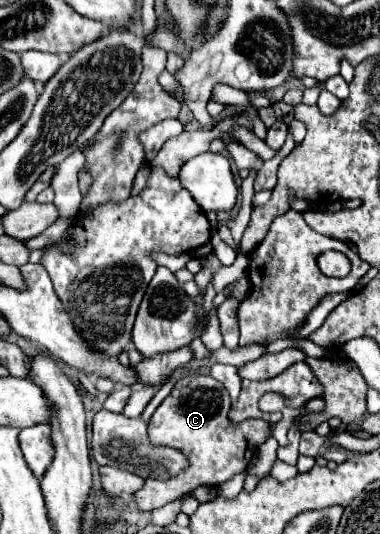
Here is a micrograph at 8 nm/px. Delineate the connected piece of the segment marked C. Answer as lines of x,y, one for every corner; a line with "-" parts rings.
187,376
187,378
179,380
175,384
175,388
171,390
171,394
159,404
159,408
151,416
151,420
149,420
149,440
153,444
169,444
171,448
183,452
183,456
187,456
189,466
183,472
179,472
179,476
171,476
171,480
147,478
143,488
139,492
135,492
135,496
133,496
137,510
161,508
161,506
177,500
179,496
197,490
199,486
221,486
223,482
231,480
235,474
245,472
245,468
251,460
249,454
253,454
255,448
259,444
263,444
267,438
269,438
269,422
265,422
265,420
243,420
239,424
229,422
229,392
215,378

